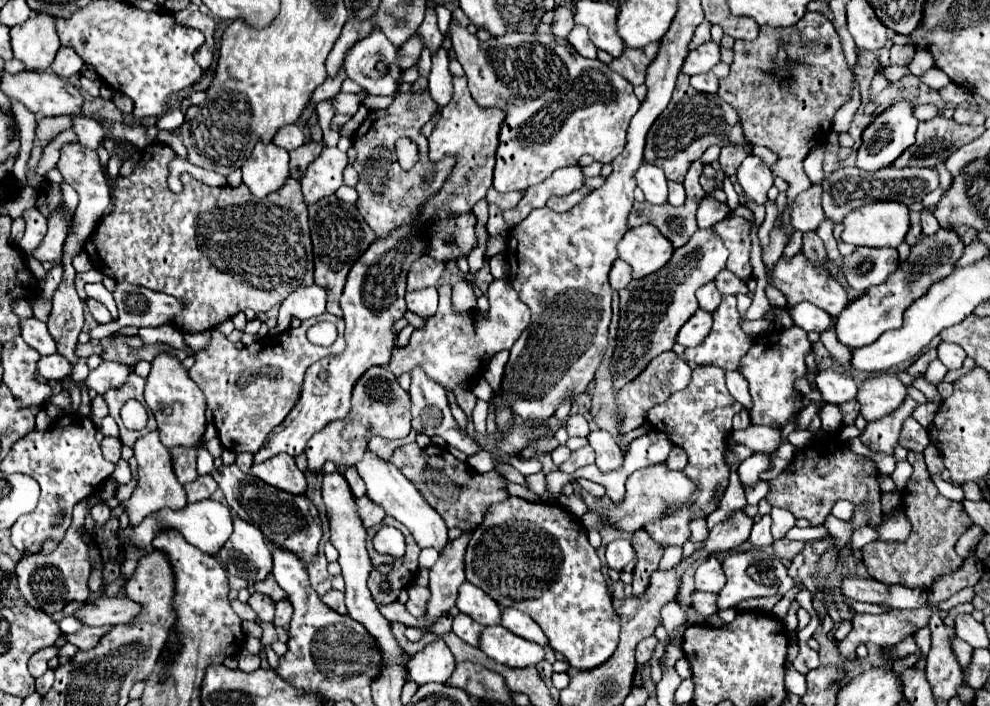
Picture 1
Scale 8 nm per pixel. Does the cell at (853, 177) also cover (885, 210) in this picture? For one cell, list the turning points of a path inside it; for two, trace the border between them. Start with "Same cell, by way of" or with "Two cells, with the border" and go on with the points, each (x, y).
Two cells, with the border (842, 222), (842, 219), (844, 219), (844, 217), (850, 211), (856, 210), (858, 207), (870, 203), (877, 203), (880, 201), (897, 201), (908, 206)

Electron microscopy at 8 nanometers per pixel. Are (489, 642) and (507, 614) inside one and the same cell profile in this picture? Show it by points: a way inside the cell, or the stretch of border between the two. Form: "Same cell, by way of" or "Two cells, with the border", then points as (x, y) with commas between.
Two cells, with the border (501, 624), (502, 627), (523, 637), (526, 641), (533, 641), (544, 647)

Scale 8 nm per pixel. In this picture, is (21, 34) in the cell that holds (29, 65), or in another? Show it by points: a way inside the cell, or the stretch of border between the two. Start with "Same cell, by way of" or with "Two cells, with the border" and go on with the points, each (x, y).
Same cell, by way of (31, 48)

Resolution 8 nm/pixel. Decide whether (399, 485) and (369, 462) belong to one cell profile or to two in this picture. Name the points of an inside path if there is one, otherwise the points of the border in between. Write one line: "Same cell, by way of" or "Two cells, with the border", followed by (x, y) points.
Same cell, by way of (384, 476)

